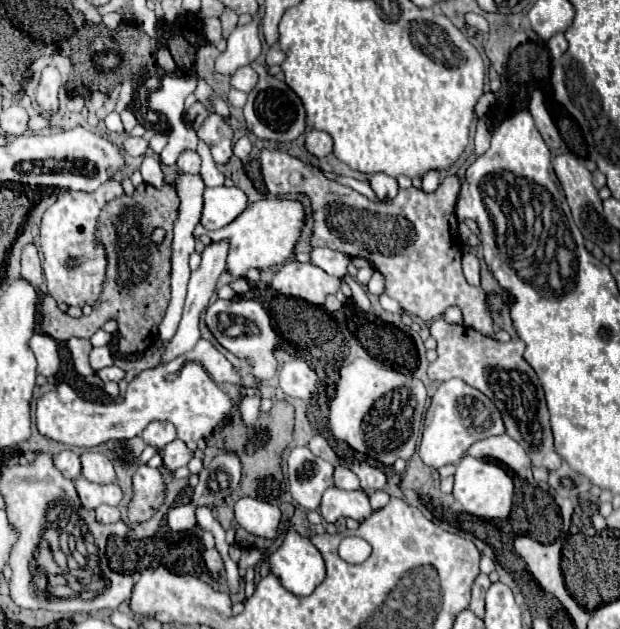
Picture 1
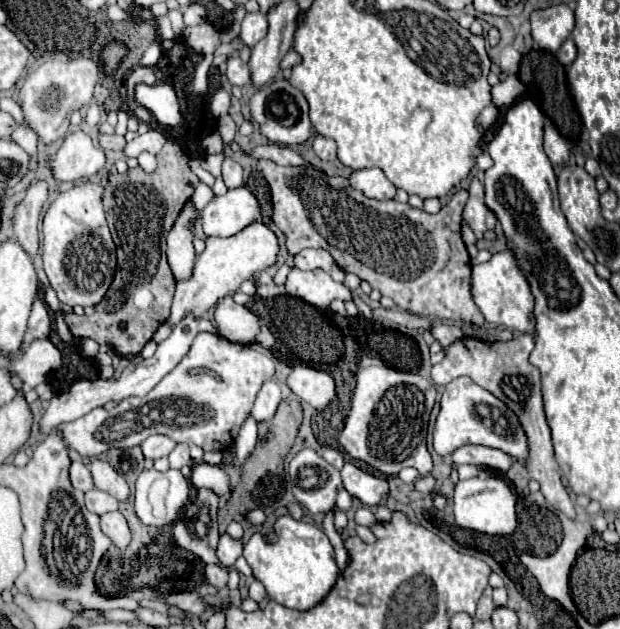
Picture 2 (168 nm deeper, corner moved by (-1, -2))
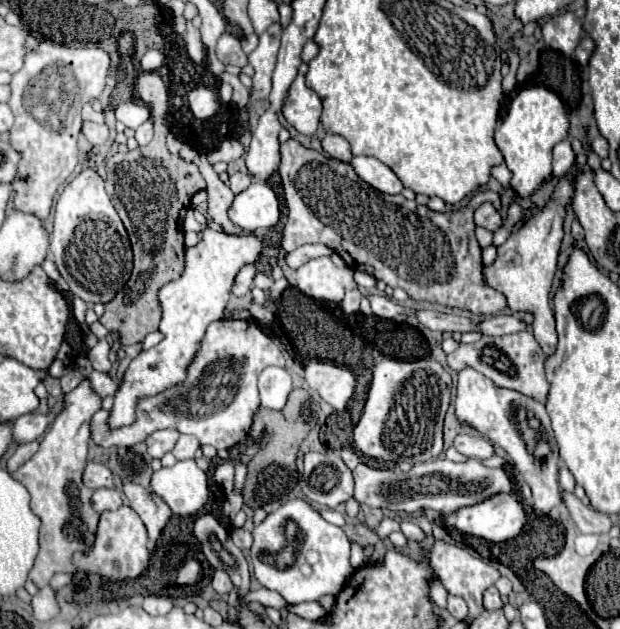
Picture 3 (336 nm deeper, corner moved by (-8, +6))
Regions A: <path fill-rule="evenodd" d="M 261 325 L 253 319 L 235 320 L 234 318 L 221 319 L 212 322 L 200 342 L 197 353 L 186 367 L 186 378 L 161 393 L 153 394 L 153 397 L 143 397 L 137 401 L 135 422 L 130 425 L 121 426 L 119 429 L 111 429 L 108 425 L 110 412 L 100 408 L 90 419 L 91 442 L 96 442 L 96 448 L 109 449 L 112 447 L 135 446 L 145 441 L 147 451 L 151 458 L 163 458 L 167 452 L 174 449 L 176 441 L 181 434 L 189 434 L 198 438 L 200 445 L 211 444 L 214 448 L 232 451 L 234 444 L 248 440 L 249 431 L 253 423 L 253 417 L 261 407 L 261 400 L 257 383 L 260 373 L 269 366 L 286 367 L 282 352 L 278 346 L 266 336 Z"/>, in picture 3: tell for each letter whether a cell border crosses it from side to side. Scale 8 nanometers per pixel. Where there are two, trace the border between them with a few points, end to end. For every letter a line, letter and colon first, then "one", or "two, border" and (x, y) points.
A: two, border (181, 433), (174, 428), (156, 429), (144, 440)

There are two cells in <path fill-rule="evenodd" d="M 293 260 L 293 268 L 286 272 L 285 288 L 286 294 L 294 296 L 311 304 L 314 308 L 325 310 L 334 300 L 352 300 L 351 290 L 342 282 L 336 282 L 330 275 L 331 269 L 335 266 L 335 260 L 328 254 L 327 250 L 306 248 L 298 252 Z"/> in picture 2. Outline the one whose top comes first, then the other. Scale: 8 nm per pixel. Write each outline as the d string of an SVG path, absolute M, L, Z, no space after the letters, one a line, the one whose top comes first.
M306 248L298 252L293 260L294 268L303 271L326 270L330 272L335 266L335 260L328 254L327 250Z
M290 268L285 276L286 294L325 310L334 300L352 300L351 290L342 282L336 282L326 270L303 271Z

